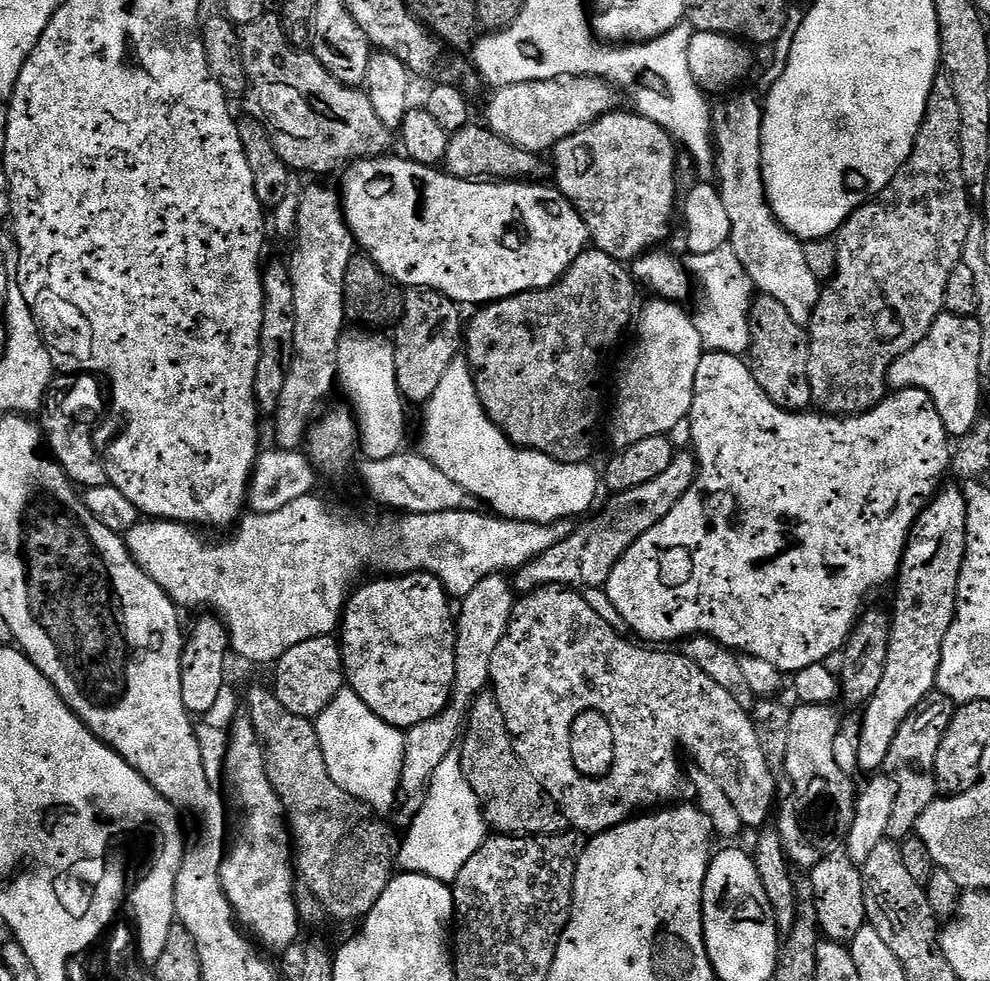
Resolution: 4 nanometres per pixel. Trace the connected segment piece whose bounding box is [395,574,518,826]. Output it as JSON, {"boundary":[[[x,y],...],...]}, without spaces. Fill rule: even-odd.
{"boundary":[[[497,574],[484,578],[478,586],[474,586],[474,590],[470,590],[470,594],[459,601],[458,615],[455,617],[456,661],[452,697],[439,715],[407,729],[404,738],[404,769],[400,779],[403,800],[395,813],[401,826],[411,824],[418,814],[422,802],[428,797],[428,784],[432,781],[432,775],[442,760],[459,745],[472,704],[489,687],[490,658],[494,658],[494,650],[498,650],[498,642],[502,642],[508,623],[512,621],[517,599],[513,581],[507,575]]]}

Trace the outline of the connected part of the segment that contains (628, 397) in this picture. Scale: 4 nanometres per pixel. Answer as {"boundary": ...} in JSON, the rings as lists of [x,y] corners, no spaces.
{"boundary":[[[652,302],[639,309],[634,320],[636,341],[632,344],[632,353],[616,380],[617,404],[612,408],[612,421],[608,432],[612,435],[613,449],[619,450],[642,442],[642,438],[672,434],[676,427],[688,419],[688,411],[694,398],[694,374],[698,374],[698,362],[702,355],[699,332],[693,324],[693,317],[686,311],[679,312],[679,307],[668,302]]]}

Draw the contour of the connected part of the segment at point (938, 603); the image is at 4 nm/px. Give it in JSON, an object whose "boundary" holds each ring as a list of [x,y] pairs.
{"boundary":[[[960,486],[941,487],[928,501],[914,522],[900,563],[900,575],[894,581],[896,613],[891,613],[892,633],[888,639],[886,674],[874,698],[863,705],[864,721],[860,724],[860,741],[856,744],[856,760],[868,774],[884,768],[890,754],[894,734],[910,718],[915,708],[933,695],[937,687],[943,642],[955,618],[959,575],[966,558],[966,499]]]}

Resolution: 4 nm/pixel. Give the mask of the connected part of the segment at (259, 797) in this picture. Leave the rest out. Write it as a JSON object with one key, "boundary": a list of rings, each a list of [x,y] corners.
{"boundary":[[[246,714],[237,715],[232,723],[228,736],[228,753],[225,758],[223,779],[232,787],[232,792],[236,795],[236,804],[244,808],[244,813],[240,816],[236,837],[233,840],[231,837],[227,845],[224,861],[220,867],[222,890],[230,902],[232,912],[240,927],[250,932],[252,928],[251,935],[258,941],[259,947],[269,953],[284,952],[299,938],[300,928],[302,929],[302,921],[296,909],[298,876],[294,871],[294,844],[290,839],[290,825],[286,819],[280,796],[274,790],[266,774],[264,746],[254,730],[252,719]]]}

